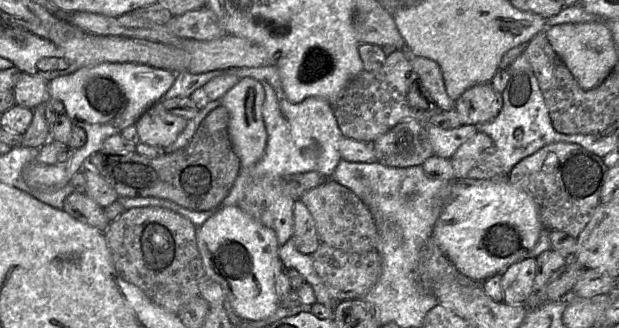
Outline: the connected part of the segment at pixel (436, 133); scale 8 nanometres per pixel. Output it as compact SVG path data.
M428 123L425 127L434 154L443 158L451 158L464 142L477 133L474 125L460 125L457 128L443 129Z

